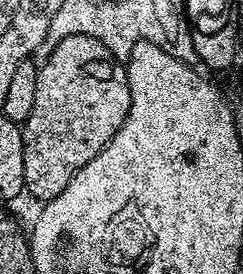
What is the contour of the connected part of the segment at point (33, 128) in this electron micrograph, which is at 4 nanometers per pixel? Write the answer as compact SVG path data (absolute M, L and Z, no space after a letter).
M71 35L67 36L61 42L56 43L52 47L53 51L49 54L49 59L44 63L40 63L37 72L37 83L35 84L35 105L31 107L31 116L27 116L27 120L21 126L21 135L23 136L23 176L25 177L25 190L33 198L38 198L38 203L44 204L50 202L55 196L59 196L59 192L63 192L63 188L67 188L67 184L71 184L71 180L75 176L75 172L79 172L87 164L91 164L91 160L95 160L95 156L99 156L99 152L108 142L115 136L115 132L119 132L119 128L127 120L129 109L131 108L131 92L129 91L129 77L125 75L125 66L117 60L111 51L107 49L97 39L91 36Z

